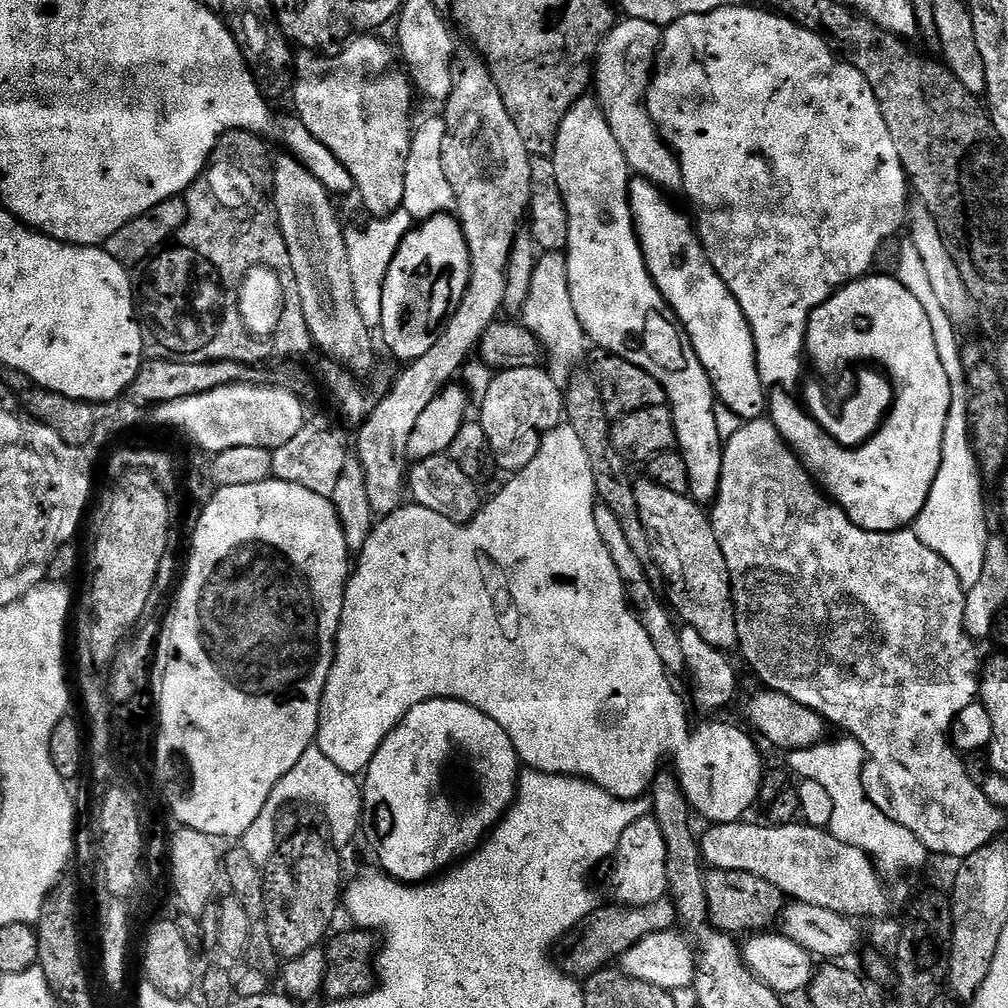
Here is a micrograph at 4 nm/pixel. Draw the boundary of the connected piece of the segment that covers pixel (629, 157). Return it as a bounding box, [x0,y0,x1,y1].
[594,19,683,194]

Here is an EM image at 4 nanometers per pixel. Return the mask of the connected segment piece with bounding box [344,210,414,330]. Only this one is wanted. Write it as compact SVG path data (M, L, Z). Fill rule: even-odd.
M401 210L389 216L377 216L367 222L369 224L364 224L361 228L349 227L344 233L344 241L348 251L350 278L354 282L354 298L358 302L358 311L362 314L362 322L366 322L369 330L376 330L382 322L382 290L386 282L386 274L390 270L390 262L394 262L394 254L406 238L406 234L412 231L414 221L409 212Z

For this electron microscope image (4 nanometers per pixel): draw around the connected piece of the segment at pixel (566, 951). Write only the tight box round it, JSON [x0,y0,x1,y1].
[554,898,678,982]

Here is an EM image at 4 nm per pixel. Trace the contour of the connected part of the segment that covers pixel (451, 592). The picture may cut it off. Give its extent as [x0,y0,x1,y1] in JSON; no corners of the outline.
[315,424,766,824]

